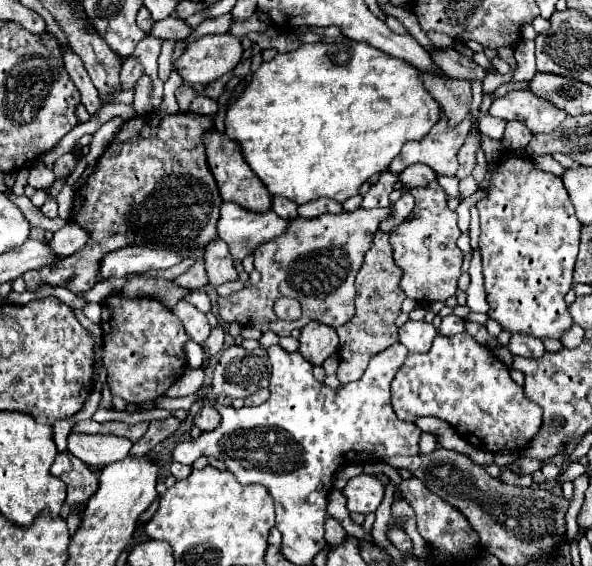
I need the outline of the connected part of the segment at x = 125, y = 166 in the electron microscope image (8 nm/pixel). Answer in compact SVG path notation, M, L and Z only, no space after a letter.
M196 113L164 117L158 129L150 127L148 115L126 121L98 159L94 175L76 191L76 213L71 219L84 231L90 231L90 241L60 263L28 271L24 275L26 287L34 291L40 283L50 283L80 293L94 287L102 253L126 245L182 251L214 241L218 237L216 223L222 197L208 169L202 143L202 135L210 129L212 117Z

